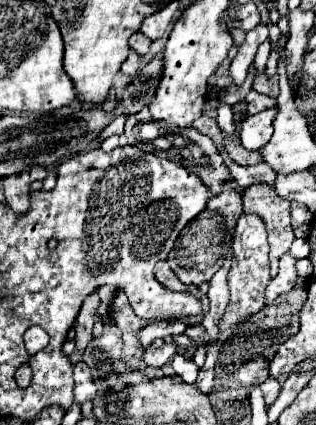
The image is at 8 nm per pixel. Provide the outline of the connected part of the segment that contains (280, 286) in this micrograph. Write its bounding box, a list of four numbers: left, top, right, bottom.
[266,252,298,304]

